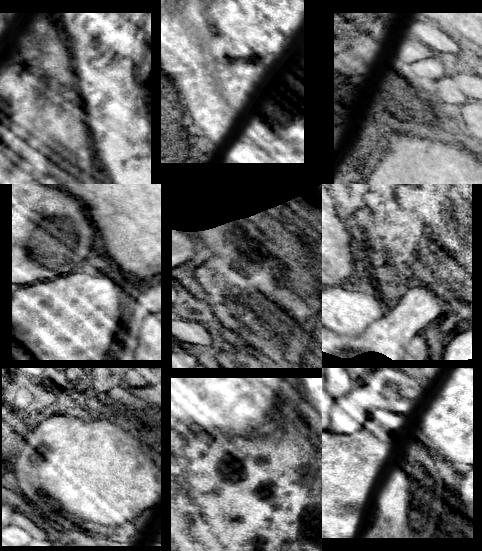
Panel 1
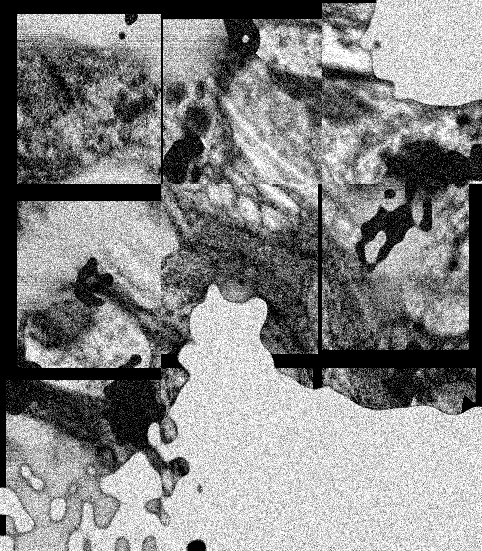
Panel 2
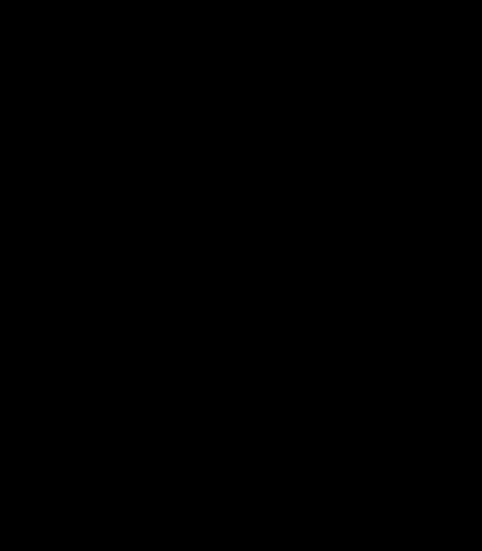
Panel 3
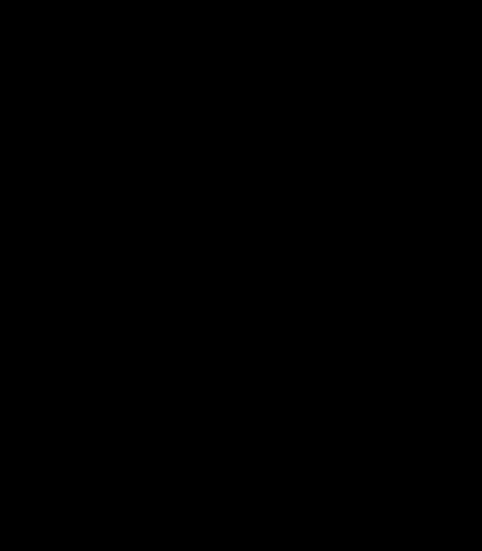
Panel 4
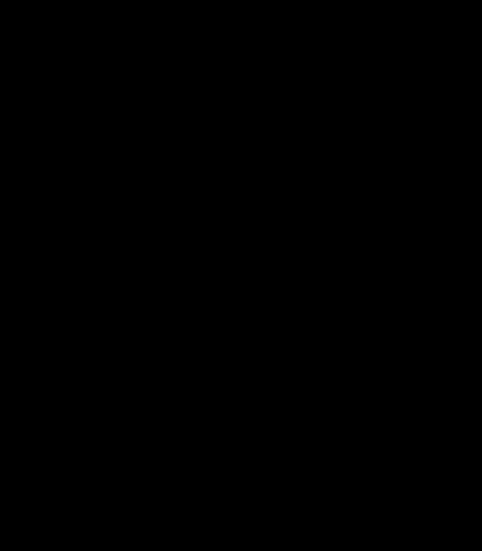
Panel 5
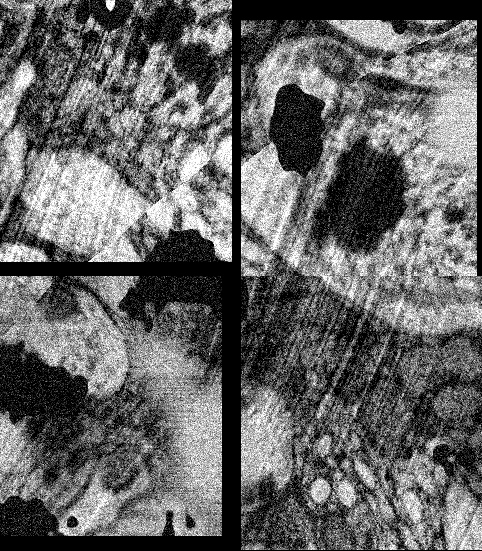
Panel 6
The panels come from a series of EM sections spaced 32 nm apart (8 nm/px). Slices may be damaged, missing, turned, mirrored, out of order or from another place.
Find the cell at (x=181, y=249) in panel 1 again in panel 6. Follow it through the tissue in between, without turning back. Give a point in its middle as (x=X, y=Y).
(x=478, y=545)

